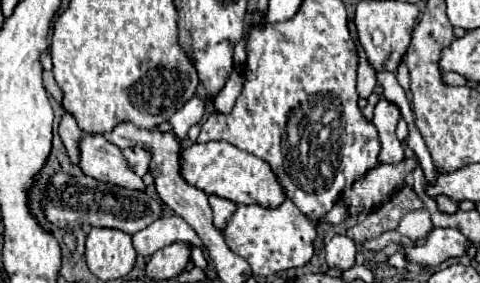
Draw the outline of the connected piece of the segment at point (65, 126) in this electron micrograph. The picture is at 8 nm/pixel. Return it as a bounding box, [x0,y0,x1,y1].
[57,111,81,163]

